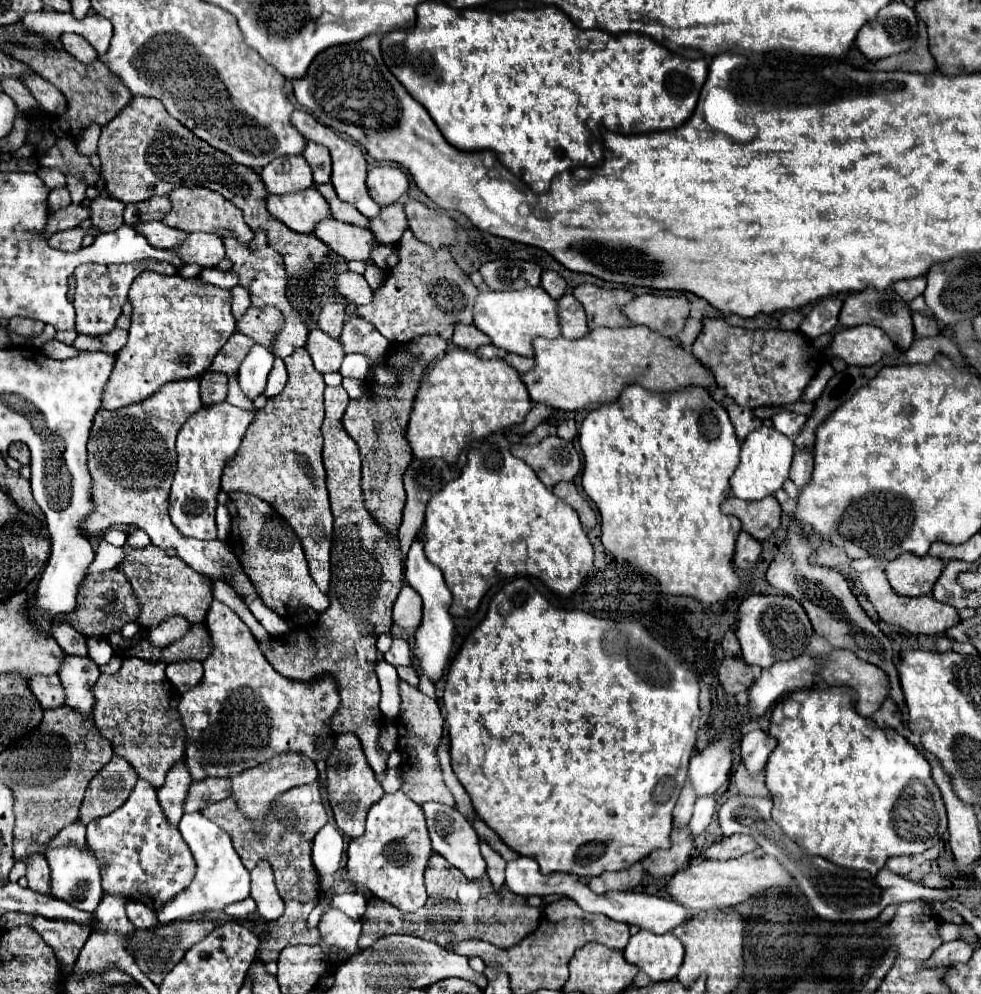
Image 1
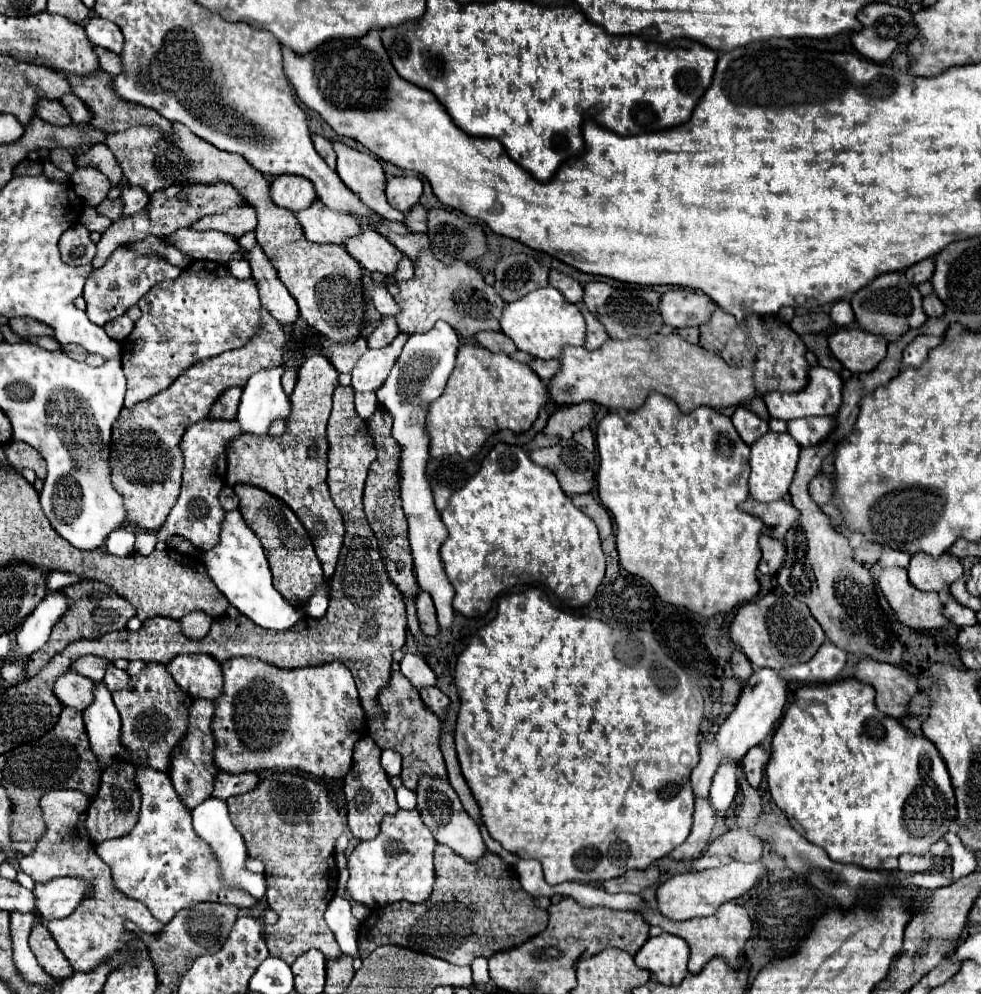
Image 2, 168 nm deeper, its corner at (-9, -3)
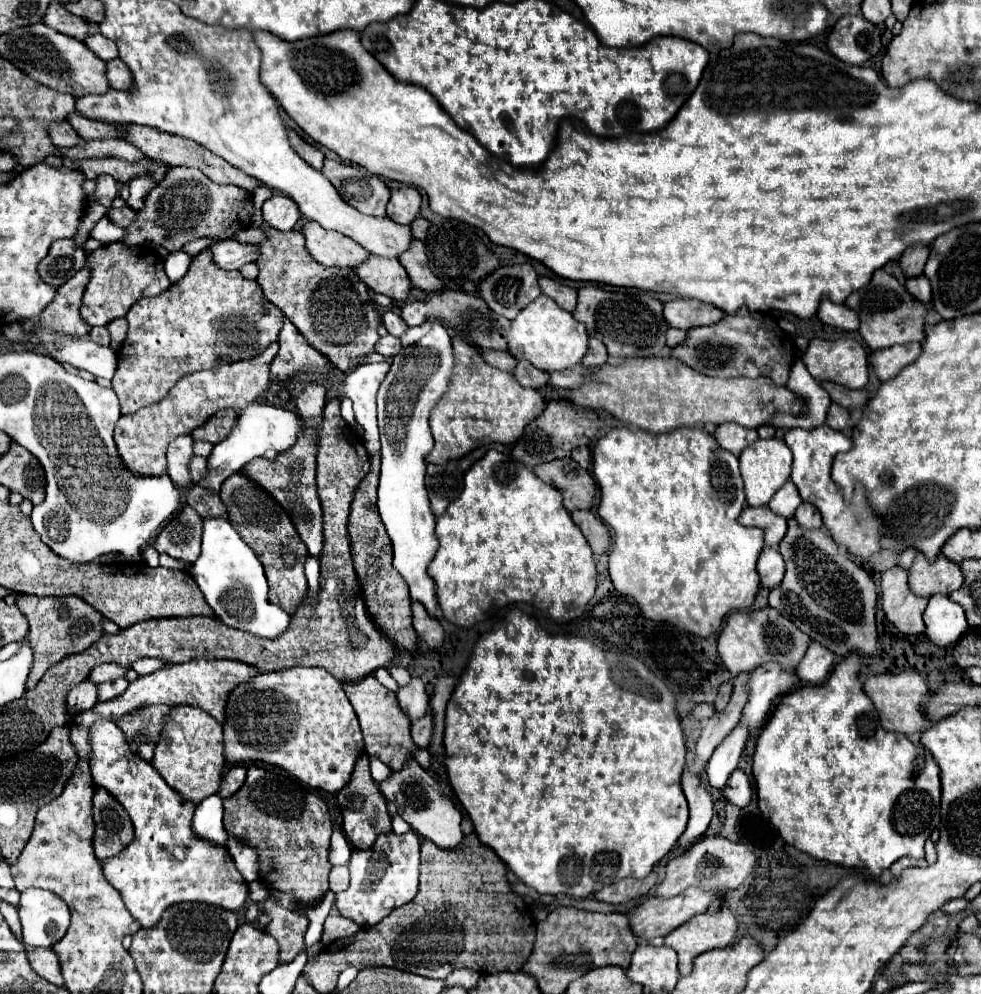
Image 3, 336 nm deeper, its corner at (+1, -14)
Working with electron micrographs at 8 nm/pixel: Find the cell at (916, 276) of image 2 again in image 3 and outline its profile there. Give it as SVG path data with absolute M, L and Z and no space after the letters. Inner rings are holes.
M927 246L909 248L899 260L899 268L905 274L905 278L921 276L923 274L923 266L927 262L927 256L929 256L929 248Z

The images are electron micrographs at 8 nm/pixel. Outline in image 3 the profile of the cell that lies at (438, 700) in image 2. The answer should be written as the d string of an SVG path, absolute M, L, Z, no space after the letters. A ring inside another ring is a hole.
M429 712L411 724L411 736L419 748L429 746L431 732L433 732L433 716Z

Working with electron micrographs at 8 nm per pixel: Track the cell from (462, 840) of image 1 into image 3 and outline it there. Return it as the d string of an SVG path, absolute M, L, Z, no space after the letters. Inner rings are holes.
M411 760L401 772L391 772L389 780L381 782L381 792L385 798L395 796L395 806L399 816L423 838L431 840L441 850L453 850L463 842L461 832L461 812L455 808L455 804L445 796L441 790L437 778L423 770L415 760Z

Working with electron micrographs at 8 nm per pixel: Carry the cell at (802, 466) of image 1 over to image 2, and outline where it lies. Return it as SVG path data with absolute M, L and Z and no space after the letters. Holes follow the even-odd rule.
M819 473L811 483L809 483L809 493L817 505L825 505L833 499L833 479L827 477L825 473Z

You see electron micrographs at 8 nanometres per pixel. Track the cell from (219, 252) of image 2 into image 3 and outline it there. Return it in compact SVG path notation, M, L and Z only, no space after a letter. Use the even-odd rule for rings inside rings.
M235 240L215 242L211 244L209 250L211 250L213 262L223 270L237 270L243 264L255 262L257 258L257 250L253 248L253 244L241 244Z

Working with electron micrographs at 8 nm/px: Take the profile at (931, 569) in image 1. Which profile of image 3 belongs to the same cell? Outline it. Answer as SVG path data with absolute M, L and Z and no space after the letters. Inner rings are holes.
M917 552L913 566L909 568L909 588L915 596L931 598L933 594L951 594L961 588L963 574L959 564L953 564L945 556L937 556L935 562L927 562L923 554Z

